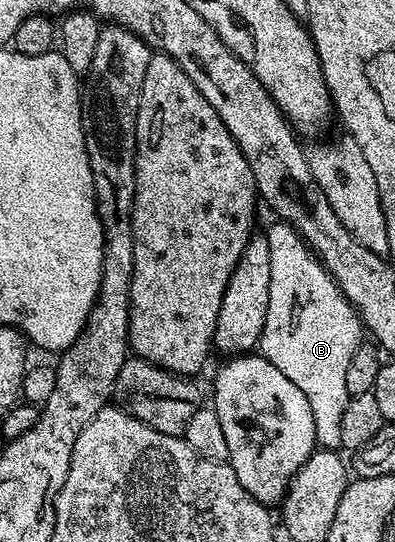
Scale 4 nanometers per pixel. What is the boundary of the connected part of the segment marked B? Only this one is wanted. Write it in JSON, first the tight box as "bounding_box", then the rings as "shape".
{"bounding_box":[258,223,362,450],"shape":[[[275,223],[266,229],[270,246],[270,306],[266,306],[266,326],[258,352],[306,394],[314,414],[317,445],[336,450],[342,442],[342,410],[346,410],[349,397],[346,369],[354,350],[362,343],[362,321],[304,239],[290,225]]]}

